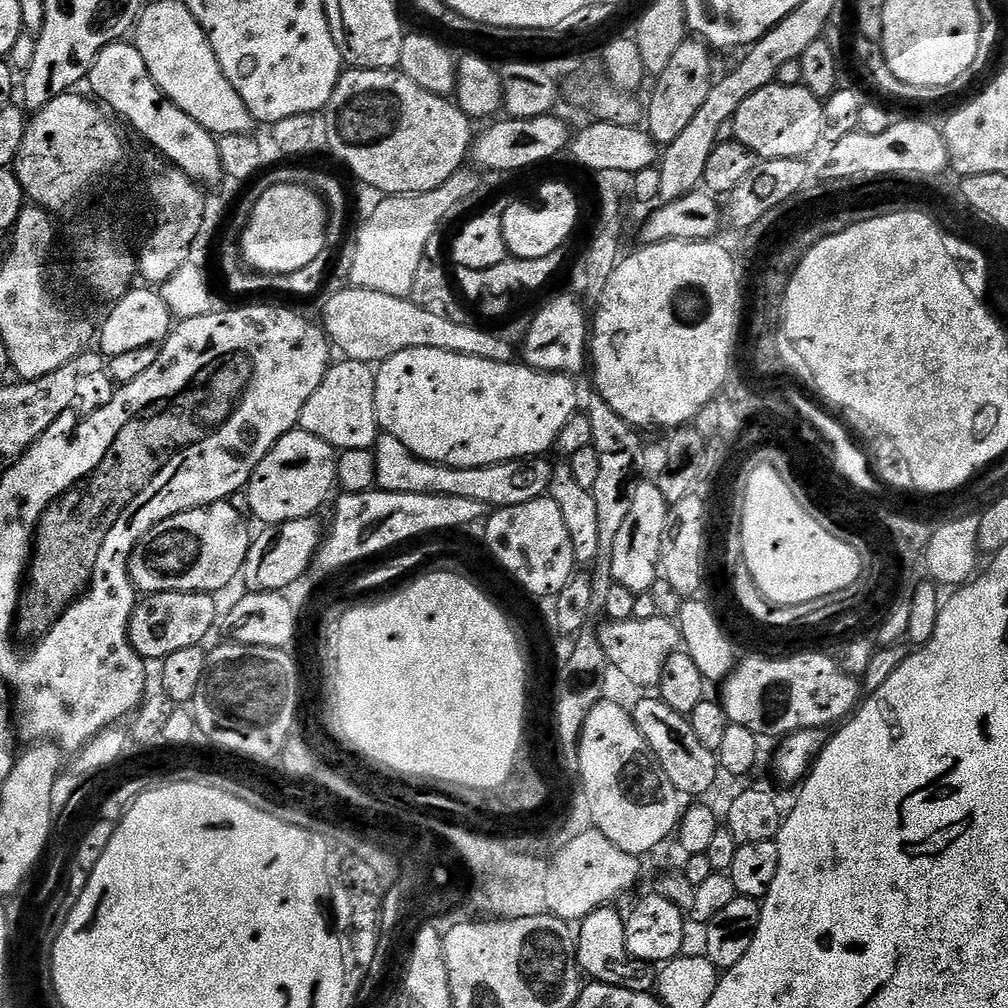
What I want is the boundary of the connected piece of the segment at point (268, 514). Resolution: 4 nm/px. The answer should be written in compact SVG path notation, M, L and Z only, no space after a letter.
M299 430L287 432L268 451L266 458L262 458L262 462L258 462L254 474L248 480L246 491L252 516L260 519L261 525L264 526L275 526L315 517L316 511L324 503L326 503L325 505L329 503L330 497L337 487L337 455L337 449L322 442L322 438L314 438L314 434L306 434Z

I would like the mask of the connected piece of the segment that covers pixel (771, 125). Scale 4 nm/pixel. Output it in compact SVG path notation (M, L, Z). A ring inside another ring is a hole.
M767 84L738 106L735 139L757 158L808 158L822 144L823 109L821 100L800 84Z

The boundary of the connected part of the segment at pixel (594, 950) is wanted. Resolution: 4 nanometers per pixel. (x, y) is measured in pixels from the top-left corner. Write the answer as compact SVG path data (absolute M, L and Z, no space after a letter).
M612 906L599 908L579 921L576 936L576 963L589 981L618 986L635 992L652 992L656 987L657 969L646 960L633 960L622 954L624 952L624 920L614 909L615 907Z

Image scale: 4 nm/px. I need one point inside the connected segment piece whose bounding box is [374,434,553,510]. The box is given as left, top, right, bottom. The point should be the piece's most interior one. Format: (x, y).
(398, 470)

